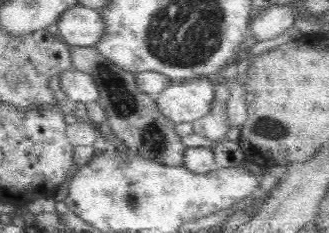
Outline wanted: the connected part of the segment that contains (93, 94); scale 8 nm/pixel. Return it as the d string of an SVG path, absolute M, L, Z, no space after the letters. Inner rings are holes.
M72 68L61 72L58 77L61 90L65 92L67 100L84 104L99 100L97 84L90 74Z

